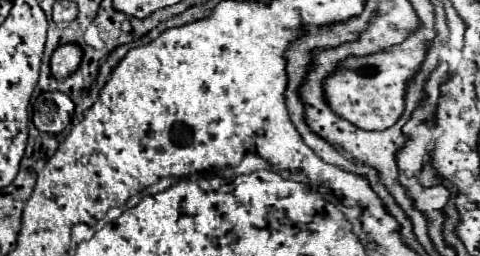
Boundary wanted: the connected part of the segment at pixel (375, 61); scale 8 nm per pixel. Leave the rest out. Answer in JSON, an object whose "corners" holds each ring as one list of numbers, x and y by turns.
{"corners":[[422,27,394,49,384,49,368,57,348,57,338,71,326,79,326,99,334,113,366,131,384,131,398,123,406,105,406,83,420,71,430,43,422,41]]}

